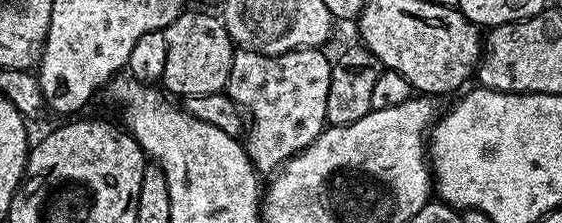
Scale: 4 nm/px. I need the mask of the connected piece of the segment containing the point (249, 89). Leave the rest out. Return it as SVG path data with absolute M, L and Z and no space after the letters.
M242 48L236 49L225 93L235 101L235 105L246 117L247 114L251 117L251 123L248 126L246 123L245 126L245 145L247 155L260 175L274 175L283 163L309 148L309 144L313 144L313 140L317 140L317 136L321 136L327 126L325 100L329 100L332 59L326 58L323 53L319 48L294 50L284 54L262 54Z

